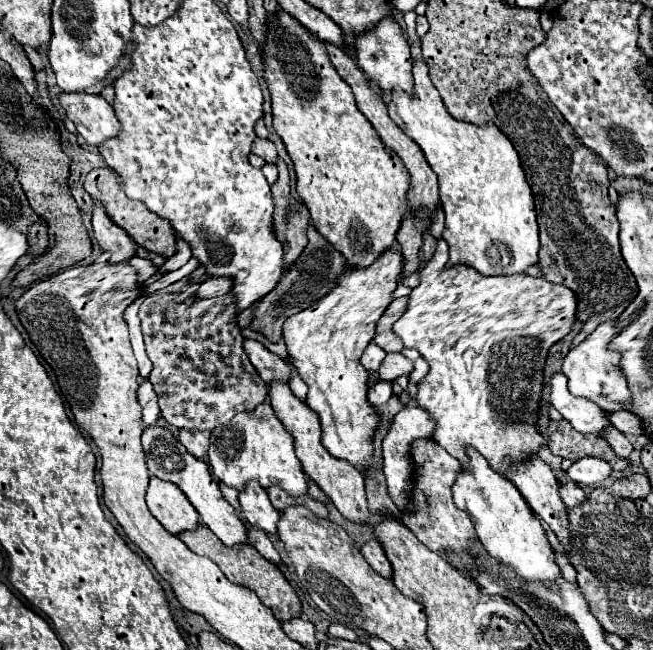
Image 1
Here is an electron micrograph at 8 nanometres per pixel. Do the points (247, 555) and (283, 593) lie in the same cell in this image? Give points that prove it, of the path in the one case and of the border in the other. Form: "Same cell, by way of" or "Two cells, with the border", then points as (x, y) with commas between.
Same cell, by way of (258, 564)

